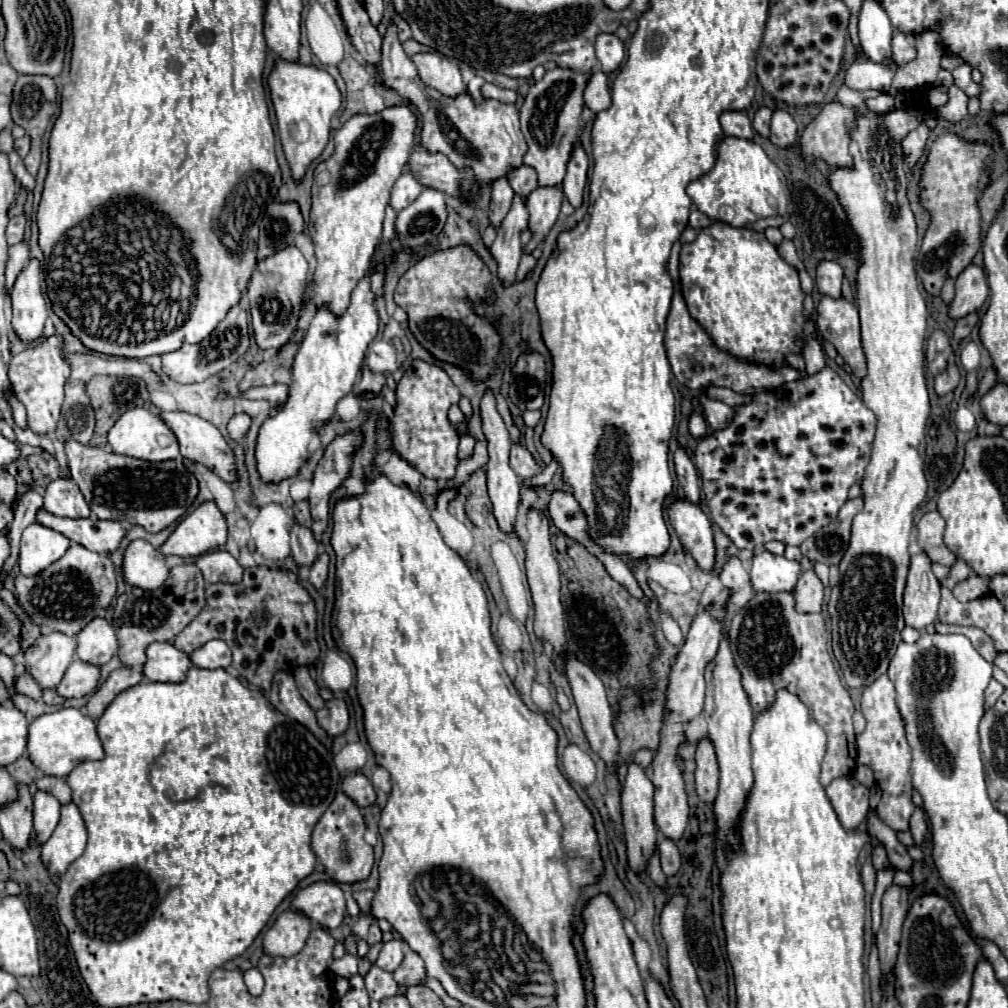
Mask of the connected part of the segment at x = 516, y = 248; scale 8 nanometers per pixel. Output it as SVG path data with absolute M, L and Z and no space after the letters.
M514 198L512 210L508 212L508 218L504 218L498 236L494 244L490 246L490 254L498 264L498 278L504 286L514 284L516 268L522 256L520 248L520 232L528 228L528 210L526 202L522 198Z

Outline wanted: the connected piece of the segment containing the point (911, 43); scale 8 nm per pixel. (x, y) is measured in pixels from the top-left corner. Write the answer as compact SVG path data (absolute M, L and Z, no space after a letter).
M896 30L892 38L892 58L898 66L912 62L916 58L916 38L910 34L900 34Z

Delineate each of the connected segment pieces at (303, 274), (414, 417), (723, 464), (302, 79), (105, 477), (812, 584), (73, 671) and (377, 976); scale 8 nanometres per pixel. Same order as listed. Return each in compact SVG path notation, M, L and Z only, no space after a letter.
M286 246L258 262L248 284L248 298L252 328L260 348L280 348L288 342L290 334L296 328L296 320L302 308L306 280L308 280L308 262L296 246Z
M414 360L404 372L402 380L396 386L396 406L394 418L390 424L392 430L392 448L412 464L422 476L434 480L454 478L458 466L458 432L448 420L448 410L460 400L460 392L450 380L450 376L424 360Z
M828 366L814 374L814 376L806 376L800 378L796 382L790 384L782 384L776 390L764 390L764 394L754 394L754 400L746 406L736 408L736 416L732 420L732 424L724 430L716 430L712 434L708 434L706 438L698 440L698 446L694 450L694 464L702 476L702 490L706 496L706 504L710 508L710 520L714 524L718 524L722 528L722 532L738 546L738 548L746 548L746 550L756 550L762 544L770 542L770 540L780 540L784 544L792 544L792 546L800 546L806 538L810 538L812 534L816 534L820 528L828 526L836 516L838 510L842 508L842 504L848 500L848 490L852 484L862 480L864 468L868 466L870 460L870 450L872 450L872 440L874 440L874 428L876 428L876 416L872 414L872 410L868 410L862 402L862 398L858 398L844 382L842 378L830 370Z
M276 60L268 76L268 86L270 86L274 112L276 112L280 142L286 160L290 162L292 176L296 182L300 182L308 164L322 154L328 142L330 120L340 110L342 96L334 78L326 70L316 66L306 66L302 62L288 62L288 60Z
M68 440L64 444L64 450L66 450L66 456L68 456L72 480L78 484L78 488L84 494L90 510L98 518L118 520L118 522L124 522L124 524L136 524L136 526L142 526L148 532L160 532L160 530L168 528L170 524L174 524L180 516L184 516L188 506L198 496L198 482L196 482L194 474L178 460L166 460L166 462L152 464L152 462L136 460L136 458L130 458L130 456L112 454L108 450L104 452L104 448L98 448L98 446L84 446L84 444L78 444L74 440Z
M814 570L802 572L796 588L794 588L794 598L796 598L796 610L802 614L812 614L820 612L822 600L824 600L824 586L820 578L814 574Z
M74 658L70 662L62 682L58 684L56 692L62 698L82 698L96 690L98 678L100 678L98 666L88 666L86 662L80 662L78 658Z
M372 964L372 968L370 968L368 974L364 976L364 980L366 980L366 990L368 990L368 994L370 994L370 998L374 998L374 1000L382 1000L382 998L388 998L388 996L394 996L394 994L396 994L398 984L394 982L392 974L380 970L376 964Z

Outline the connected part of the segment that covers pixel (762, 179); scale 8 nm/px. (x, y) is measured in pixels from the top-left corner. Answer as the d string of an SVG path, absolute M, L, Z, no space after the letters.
M724 138L718 146L718 158L714 168L702 178L690 182L688 196L696 208L706 214L712 222L718 220L718 210L730 206L734 210L734 228L750 228L764 232L774 226L780 228L790 218L790 198L786 181L782 179L780 168L766 156L766 152L756 142L744 142L740 138Z

